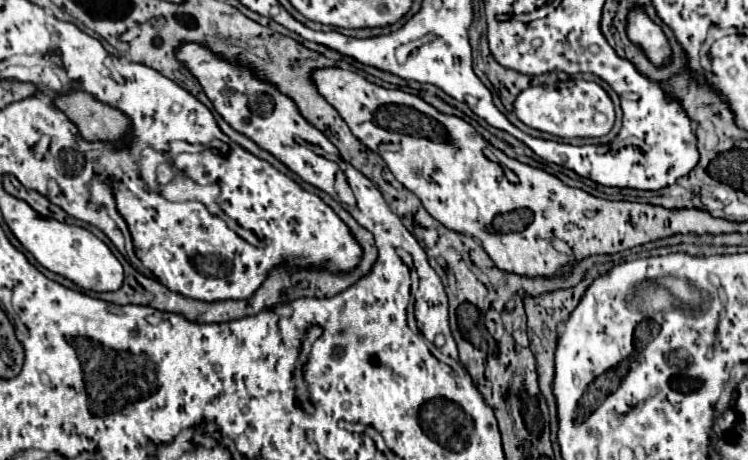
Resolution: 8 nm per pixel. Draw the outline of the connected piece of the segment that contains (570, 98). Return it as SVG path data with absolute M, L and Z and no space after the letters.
M572 78L566 82L558 82L552 88L530 86L528 90L522 90L514 100L514 114L526 126L560 138L604 136L614 126L614 106L606 90L596 82L572 80Z

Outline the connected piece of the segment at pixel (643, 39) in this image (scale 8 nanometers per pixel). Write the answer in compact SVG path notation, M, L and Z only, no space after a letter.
M634 6L626 16L626 36L632 44L636 44L646 58L656 66L664 68L672 60L672 46L662 32L662 28L650 20L642 6Z

